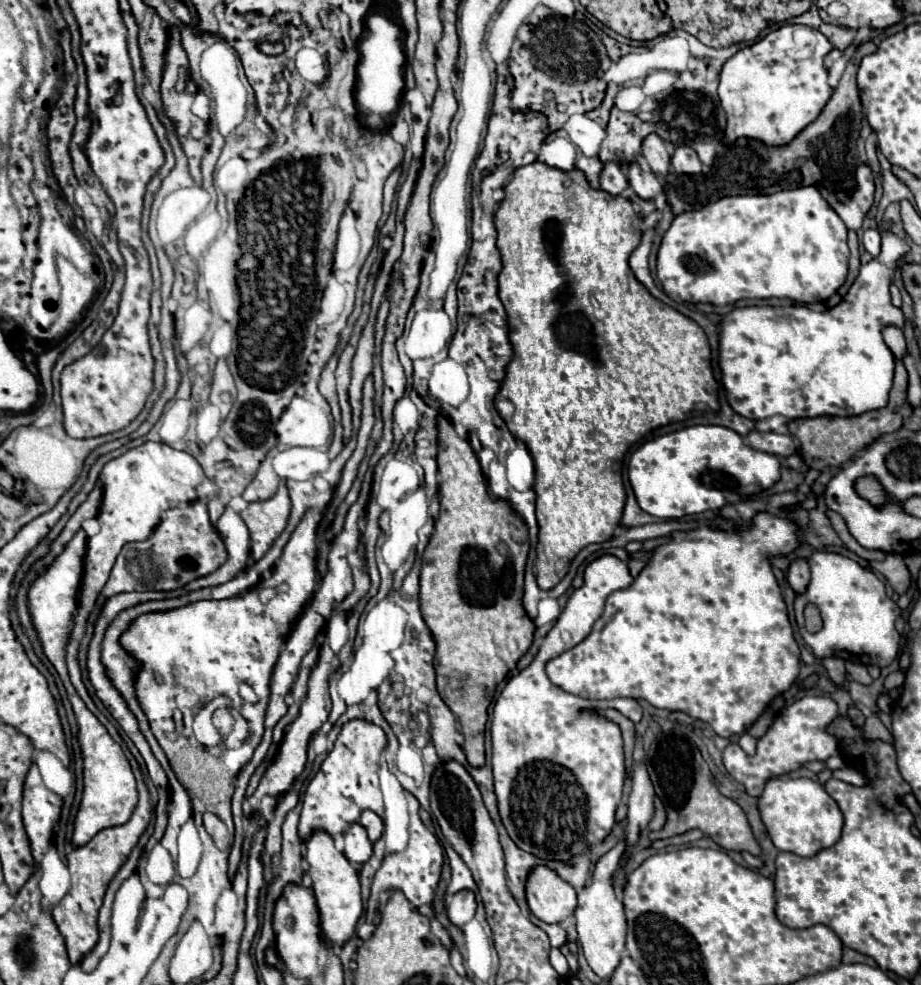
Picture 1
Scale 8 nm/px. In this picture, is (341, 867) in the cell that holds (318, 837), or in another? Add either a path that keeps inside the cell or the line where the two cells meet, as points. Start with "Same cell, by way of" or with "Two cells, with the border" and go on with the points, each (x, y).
Same cell, by way of (326, 854)

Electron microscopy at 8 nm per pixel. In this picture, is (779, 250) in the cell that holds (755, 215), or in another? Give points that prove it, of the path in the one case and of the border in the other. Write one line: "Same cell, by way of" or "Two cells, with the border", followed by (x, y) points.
Same cell, by way of (775, 216), (786, 251)

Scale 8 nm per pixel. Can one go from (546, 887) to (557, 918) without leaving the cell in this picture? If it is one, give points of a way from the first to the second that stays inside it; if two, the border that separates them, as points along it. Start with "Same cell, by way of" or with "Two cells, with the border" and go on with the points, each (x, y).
Same cell, by way of (545, 905)

